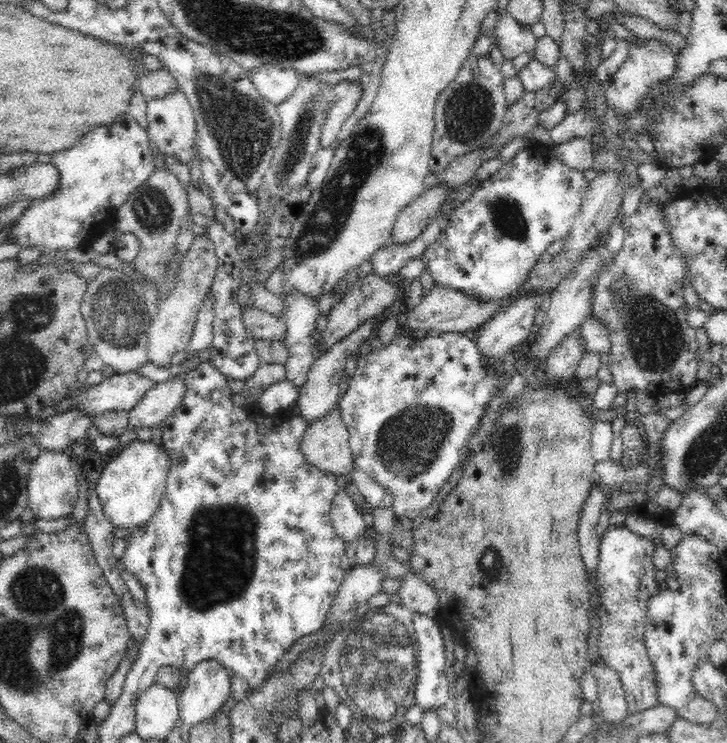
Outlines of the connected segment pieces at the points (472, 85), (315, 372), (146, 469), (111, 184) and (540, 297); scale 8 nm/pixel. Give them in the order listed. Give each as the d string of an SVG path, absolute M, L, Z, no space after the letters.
M493 11L484 17L470 56L464 60L458 76L440 92L436 100L429 162L429 169L434 175L446 170L455 158L482 147L484 142L488 142L498 132L504 120L509 104L504 97L502 85L505 78L500 74L500 70L505 58L490 35L494 32L500 16L497 11Z
M376 317L366 320L362 326L356 328L352 335L342 338L339 342L336 342L332 348L328 351L322 352L322 354L316 357L316 360L310 366L307 379L299 390L299 397L297 400L298 410L300 410L302 418L306 422L314 422L314 420L320 420L322 416L326 416L332 408L336 408L339 404L340 390L338 384L340 384L340 378L344 374L344 365L346 364L346 358L348 355L355 355L359 350L359 347L365 342L365 340L373 339L376 336L376 332L373 331L374 324L376 324Z
M139 439L124 447L116 458L106 464L98 478L96 493L105 515L115 528L136 530L152 520L164 497L170 467L169 456L162 444Z
M128 113L119 114L107 127L93 128L74 148L52 154L52 165L60 171L60 188L52 197L33 199L33 206L18 218L11 230L11 238L8 238L10 242L18 242L22 248L40 246L50 250L70 250L89 247L92 238L90 224L114 213L155 169L152 149L148 147L148 131Z
M526 292L524 296L516 298L514 302L510 302L506 308L498 310L492 318L488 318L484 324L480 324L479 328L472 333L475 342L479 345L482 359L496 359L498 361L504 361L506 355L513 353L514 348L518 348L523 342L528 341L528 337L531 334L530 327L534 324L534 316L539 309L542 310L542 304L548 304L548 300L551 297L552 292Z

